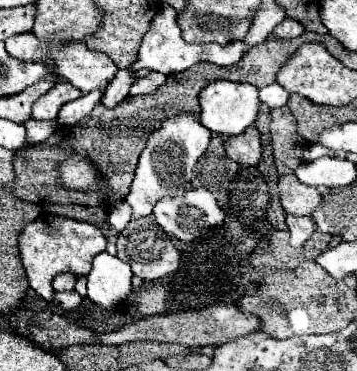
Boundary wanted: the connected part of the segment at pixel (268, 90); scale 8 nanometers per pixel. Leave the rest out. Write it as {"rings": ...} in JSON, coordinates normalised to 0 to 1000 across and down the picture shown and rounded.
{"rings":[[[754,226],[742,237],[725,243],[725,264],[731,275],[742,275],[754,291],[782,291],[782,286],[798,286],[804,270],[810,270],[810,248],[787,232],[787,226]]]}

